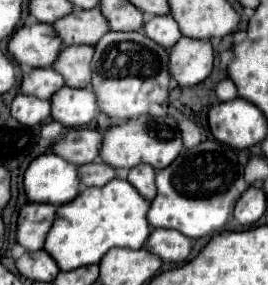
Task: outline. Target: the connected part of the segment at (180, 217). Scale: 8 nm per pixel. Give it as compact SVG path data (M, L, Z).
M215 140L201 142L191 150L183 150L167 170L159 170L155 178L157 196L151 202L147 222L151 228L173 228L187 238L213 236L227 224L237 198L247 190L243 180L243 162L239 154Z

